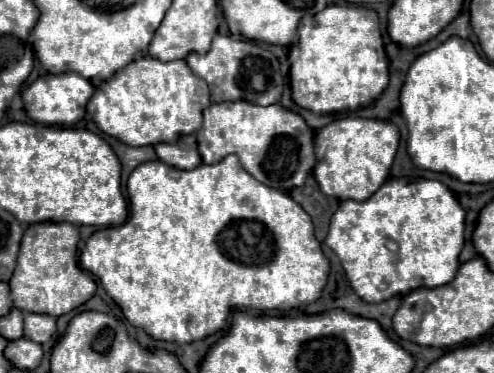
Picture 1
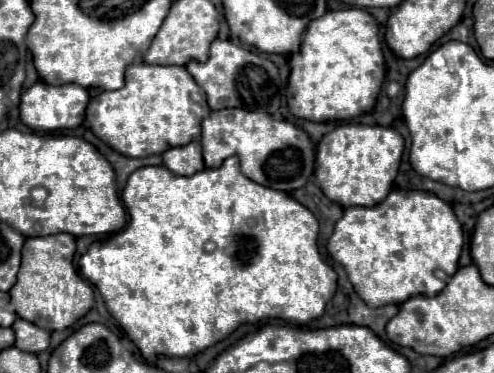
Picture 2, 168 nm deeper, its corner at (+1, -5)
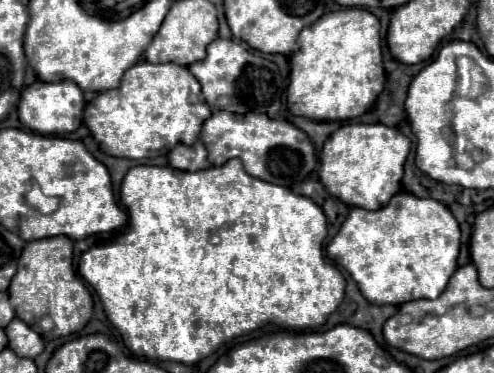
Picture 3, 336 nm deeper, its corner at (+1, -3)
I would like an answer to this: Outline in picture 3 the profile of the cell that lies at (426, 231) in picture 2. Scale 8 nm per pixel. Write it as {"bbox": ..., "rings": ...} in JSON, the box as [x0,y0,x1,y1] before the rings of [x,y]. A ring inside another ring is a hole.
{"bbox":[328,191,460,305],"rings":[[[400,191],[382,209],[368,211],[362,207],[352,207],[346,221],[342,223],[336,237],[328,243],[328,257],[344,267],[352,279],[358,283],[362,295],[374,305],[402,305],[414,299],[436,299],[450,275],[457,269],[458,249],[460,249],[460,227],[454,215],[442,203],[434,199],[422,199],[412,193]]]}

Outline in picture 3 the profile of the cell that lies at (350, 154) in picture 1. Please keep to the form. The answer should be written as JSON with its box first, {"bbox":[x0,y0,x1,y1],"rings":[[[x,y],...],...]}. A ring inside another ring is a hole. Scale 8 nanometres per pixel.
{"bbox":[320,123,410,209],"rings":[[[350,123],[336,129],[324,143],[320,153],[320,181],[326,191],[346,205],[362,209],[380,209],[400,191],[404,161],[410,151],[410,139],[394,127],[382,123]]]}

